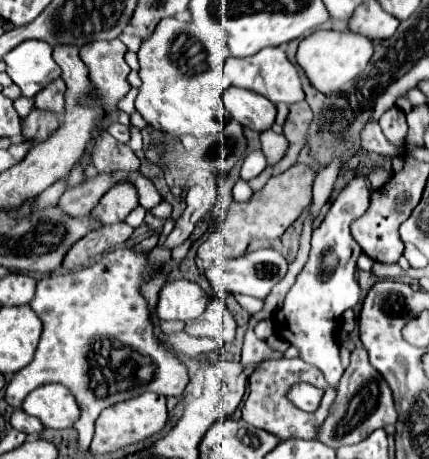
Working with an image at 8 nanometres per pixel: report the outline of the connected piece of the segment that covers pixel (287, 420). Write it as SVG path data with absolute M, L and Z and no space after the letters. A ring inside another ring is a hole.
M283 357L283 359L275 359L275 361L263 361L255 369L255 373L249 377L249 397L245 399L241 411L243 411L245 423L259 427L259 429L265 429L265 431L277 435L281 441L297 439L297 437L299 439L313 439L317 433L317 427L325 421L325 417L329 413L329 405L333 403L333 399L335 399L335 389L325 383L325 379L323 379L321 371L317 371L317 367L303 363L301 359L285 359ZM299 381L313 383L325 391L323 403L319 405L319 409L315 413L305 413L287 401L285 393L289 391L289 387L293 383L299 383Z

